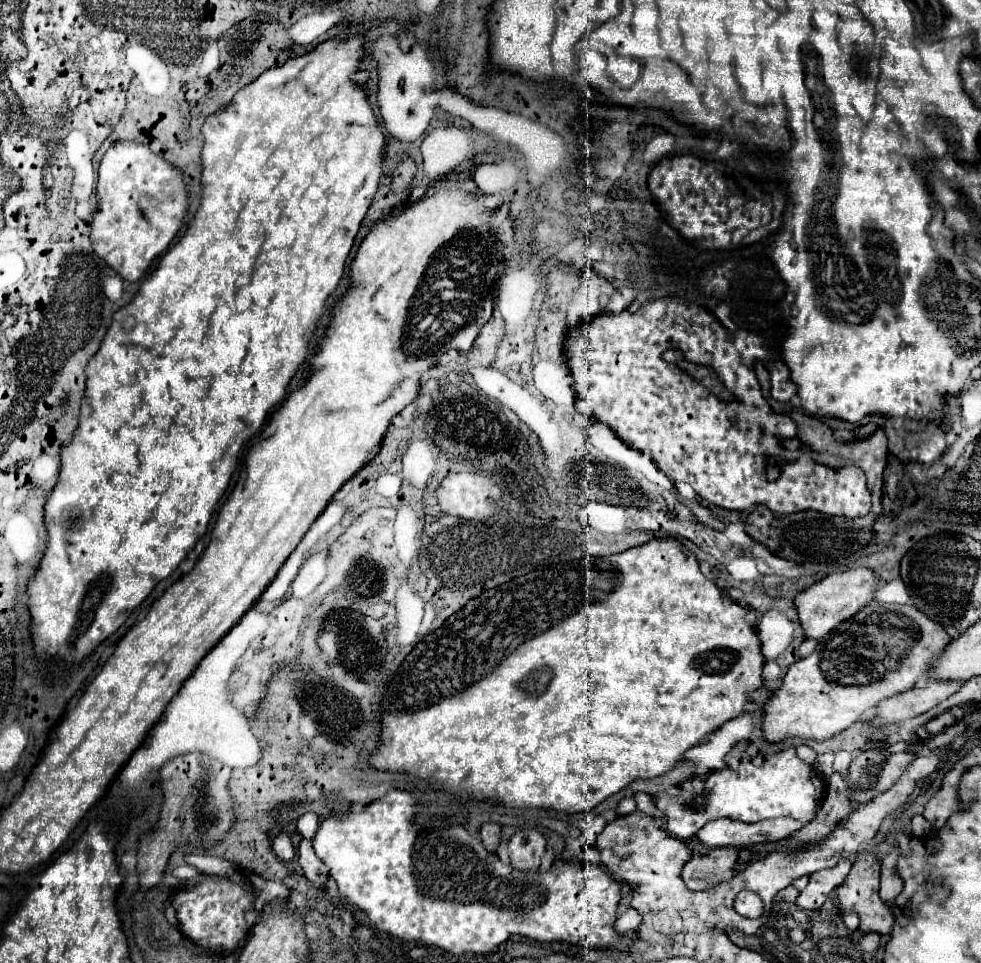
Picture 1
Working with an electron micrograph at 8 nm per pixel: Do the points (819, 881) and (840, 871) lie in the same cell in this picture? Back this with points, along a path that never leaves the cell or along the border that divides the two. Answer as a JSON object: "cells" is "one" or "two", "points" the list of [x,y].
{"cells":"one","points":[[830,878]]}

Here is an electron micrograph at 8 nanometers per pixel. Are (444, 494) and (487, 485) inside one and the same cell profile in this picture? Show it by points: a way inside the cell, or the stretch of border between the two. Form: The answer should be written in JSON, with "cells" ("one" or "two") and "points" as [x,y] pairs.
{"cells":"one","points":[[462,482]]}

